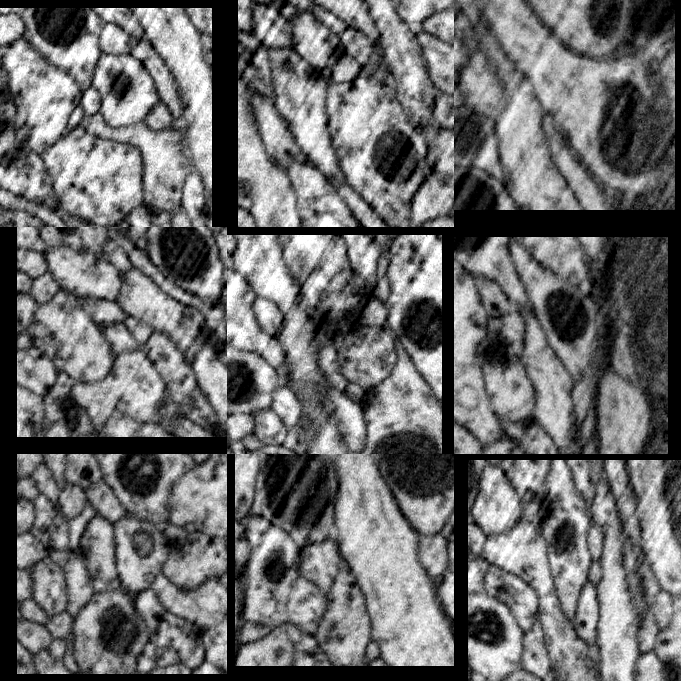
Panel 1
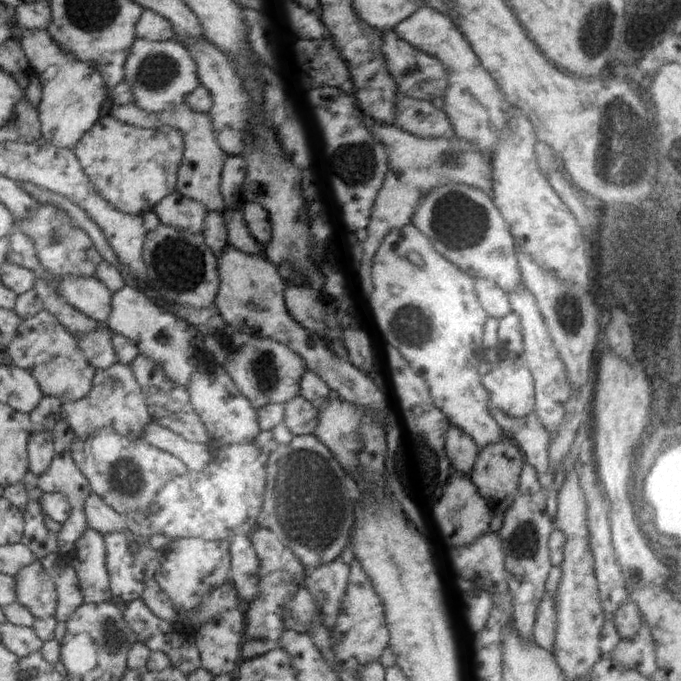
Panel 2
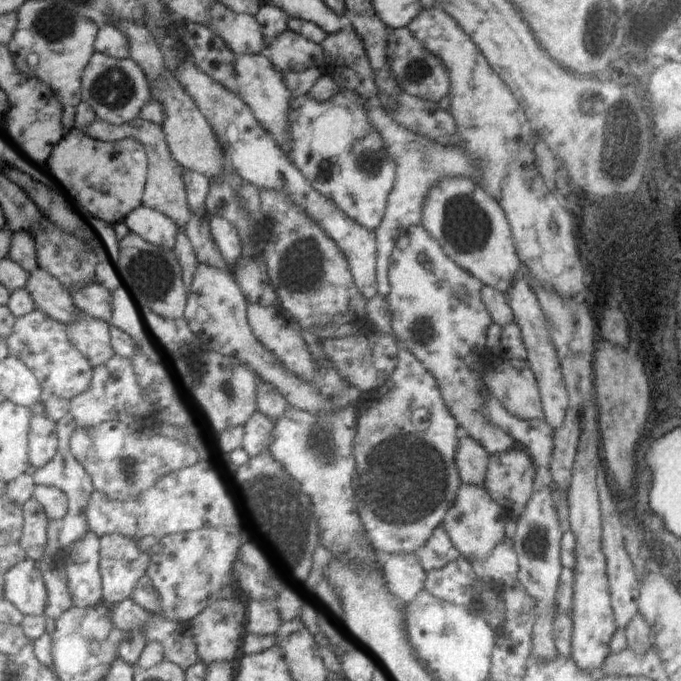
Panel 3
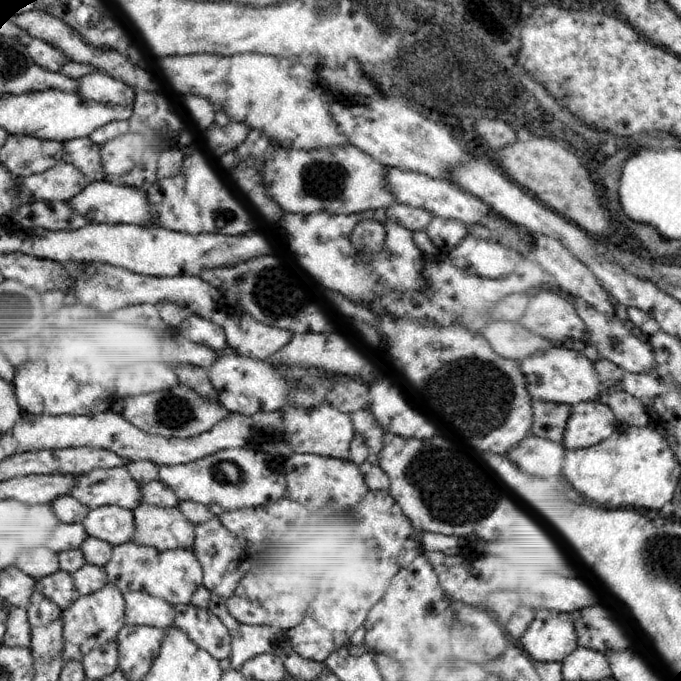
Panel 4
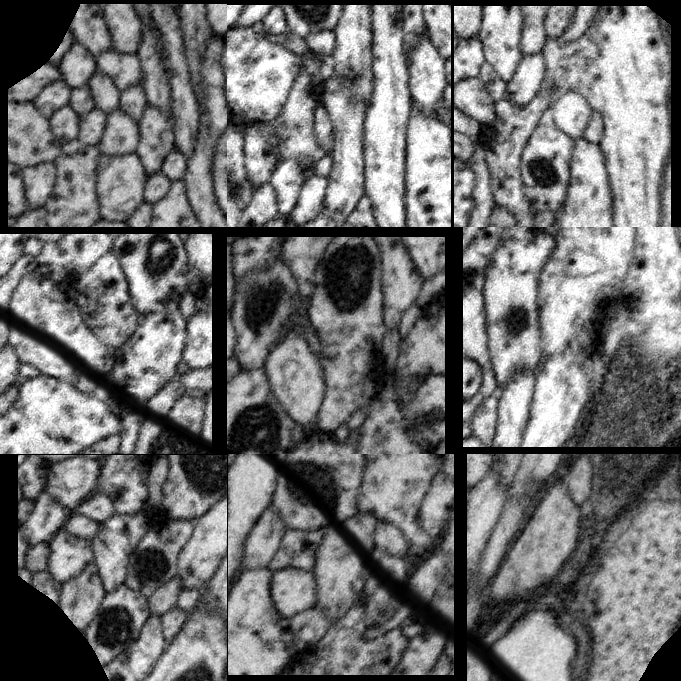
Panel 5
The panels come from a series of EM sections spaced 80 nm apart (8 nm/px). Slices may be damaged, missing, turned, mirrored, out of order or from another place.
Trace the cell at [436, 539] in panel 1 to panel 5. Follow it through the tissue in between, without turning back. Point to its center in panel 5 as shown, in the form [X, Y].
[264, 540]

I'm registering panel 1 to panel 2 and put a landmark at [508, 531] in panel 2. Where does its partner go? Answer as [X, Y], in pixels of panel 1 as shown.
[544, 531]

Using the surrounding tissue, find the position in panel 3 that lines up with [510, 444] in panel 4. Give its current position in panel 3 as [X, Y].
[390, 545]

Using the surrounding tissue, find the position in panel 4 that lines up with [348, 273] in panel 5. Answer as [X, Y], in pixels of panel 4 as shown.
[281, 294]

